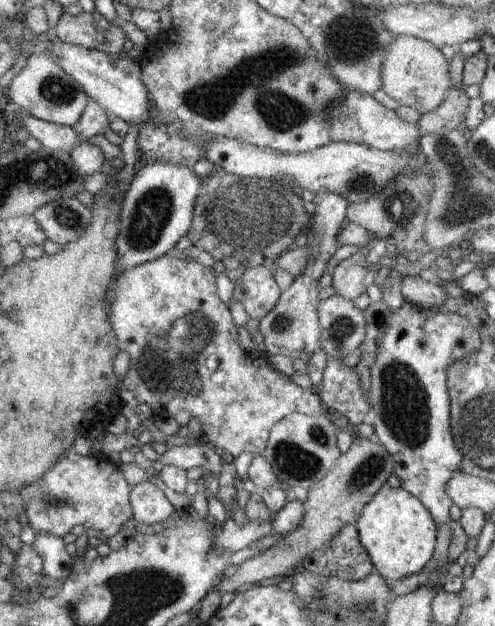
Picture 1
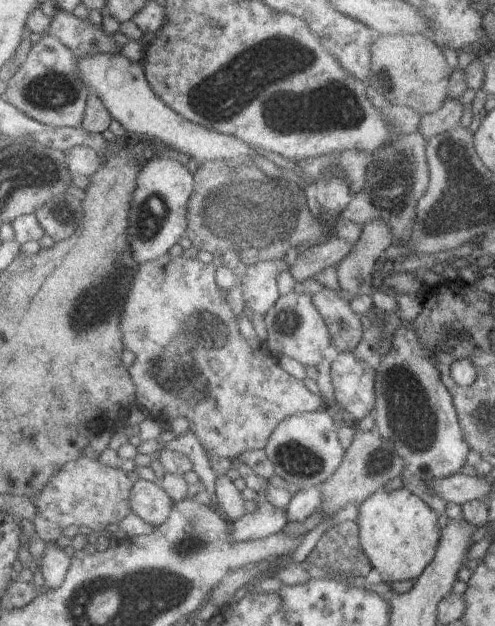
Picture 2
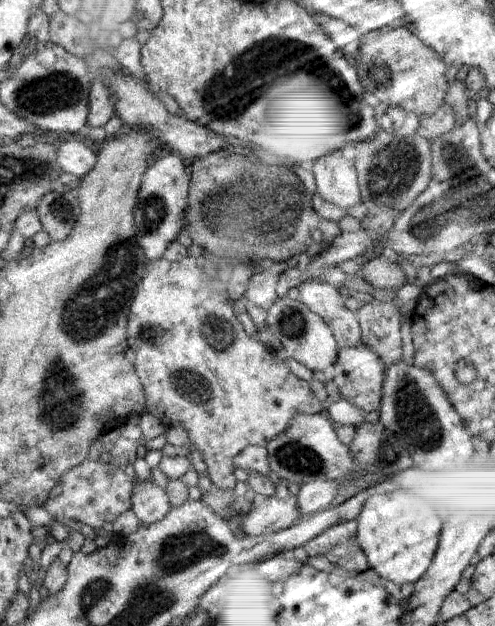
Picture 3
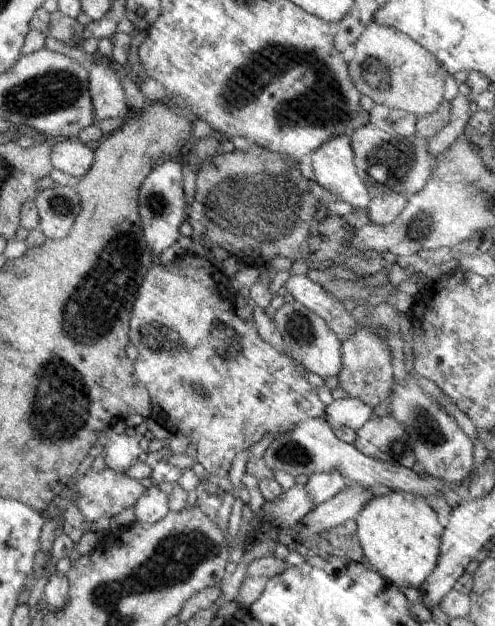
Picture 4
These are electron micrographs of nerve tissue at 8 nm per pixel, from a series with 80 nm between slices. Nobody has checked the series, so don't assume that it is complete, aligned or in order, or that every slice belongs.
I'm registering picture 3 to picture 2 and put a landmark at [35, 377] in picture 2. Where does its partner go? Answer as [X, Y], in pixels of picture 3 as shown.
[35, 377]

